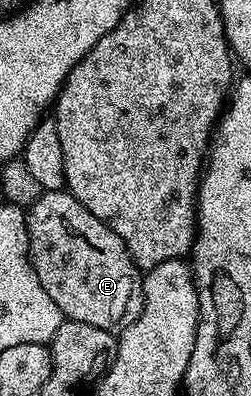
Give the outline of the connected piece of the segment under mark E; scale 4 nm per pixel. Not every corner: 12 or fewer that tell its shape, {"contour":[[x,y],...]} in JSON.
{"contour":[[68,190],[27,208],[28,253],[64,319],[119,333],[141,268]]}

